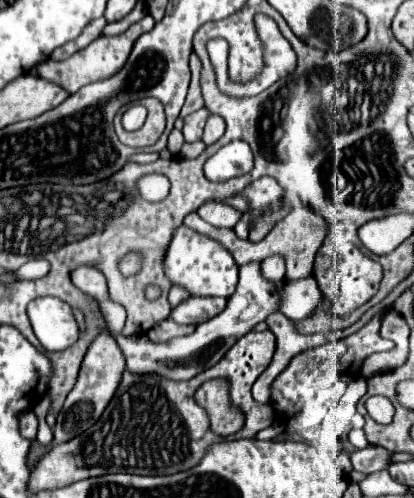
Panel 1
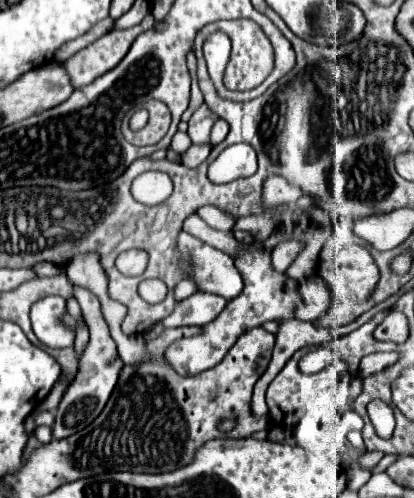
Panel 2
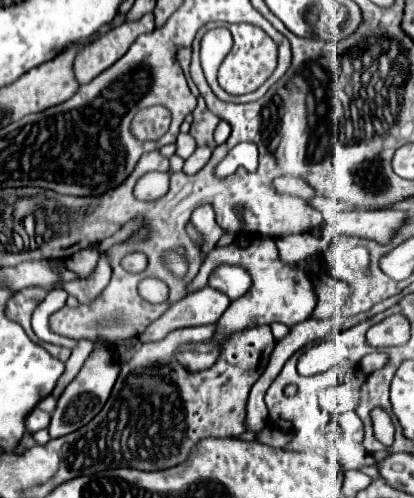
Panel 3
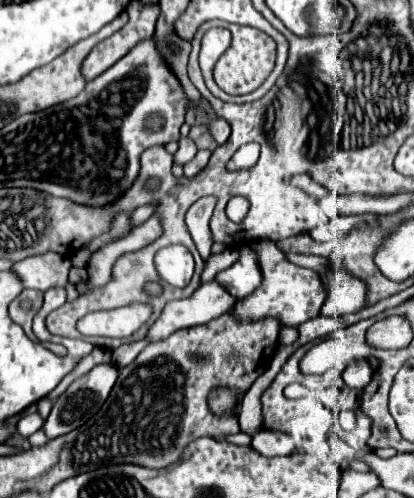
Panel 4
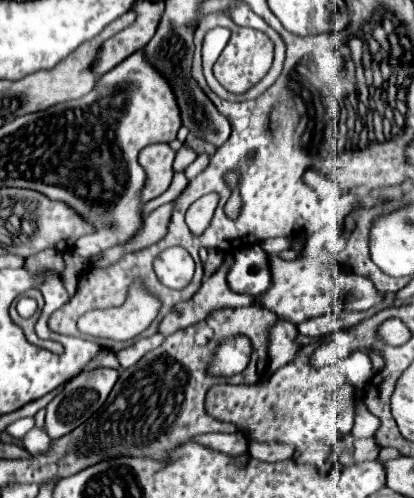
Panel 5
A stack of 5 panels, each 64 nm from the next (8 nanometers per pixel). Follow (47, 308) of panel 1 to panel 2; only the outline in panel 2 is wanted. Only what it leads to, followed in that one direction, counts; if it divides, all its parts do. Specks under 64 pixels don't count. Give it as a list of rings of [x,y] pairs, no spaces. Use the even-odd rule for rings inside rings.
[[[46,296],[32,306],[32,330],[48,348],[64,348],[74,344],[74,332],[60,324],[60,314],[66,310],[62,296]]]

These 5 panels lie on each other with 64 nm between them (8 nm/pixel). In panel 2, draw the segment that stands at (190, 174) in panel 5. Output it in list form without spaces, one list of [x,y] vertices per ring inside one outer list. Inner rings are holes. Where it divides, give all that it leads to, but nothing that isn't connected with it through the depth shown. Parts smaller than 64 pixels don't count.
[[[194,144],[188,152],[182,154],[182,164],[184,164],[186,168],[196,168],[196,166],[200,166],[200,164],[208,158],[210,148],[212,148],[210,144]]]

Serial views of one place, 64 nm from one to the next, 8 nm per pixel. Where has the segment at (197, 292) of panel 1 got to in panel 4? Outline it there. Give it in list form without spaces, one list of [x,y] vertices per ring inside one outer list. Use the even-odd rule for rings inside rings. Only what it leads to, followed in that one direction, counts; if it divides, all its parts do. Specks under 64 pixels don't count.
[[[242,248],[242,256],[230,268],[220,272],[216,280],[236,298],[250,296],[262,284],[260,264],[256,262],[256,252],[252,248]]]

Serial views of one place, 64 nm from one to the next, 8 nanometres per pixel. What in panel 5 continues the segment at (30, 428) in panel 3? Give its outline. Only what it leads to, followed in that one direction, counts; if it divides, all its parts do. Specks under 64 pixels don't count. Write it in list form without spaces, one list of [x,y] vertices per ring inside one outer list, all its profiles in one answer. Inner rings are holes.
[[[20,418],[16,422],[12,422],[6,432],[12,436],[12,438],[22,438],[30,428],[34,428],[34,420],[32,418]]]

